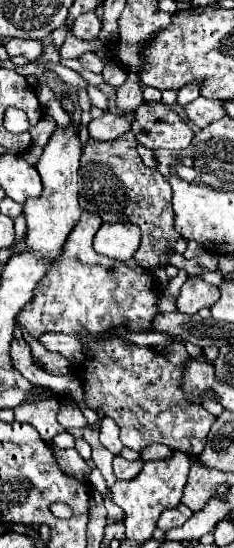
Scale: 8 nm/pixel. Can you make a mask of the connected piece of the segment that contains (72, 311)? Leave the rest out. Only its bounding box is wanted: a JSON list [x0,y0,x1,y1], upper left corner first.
[16,212,216,456]

